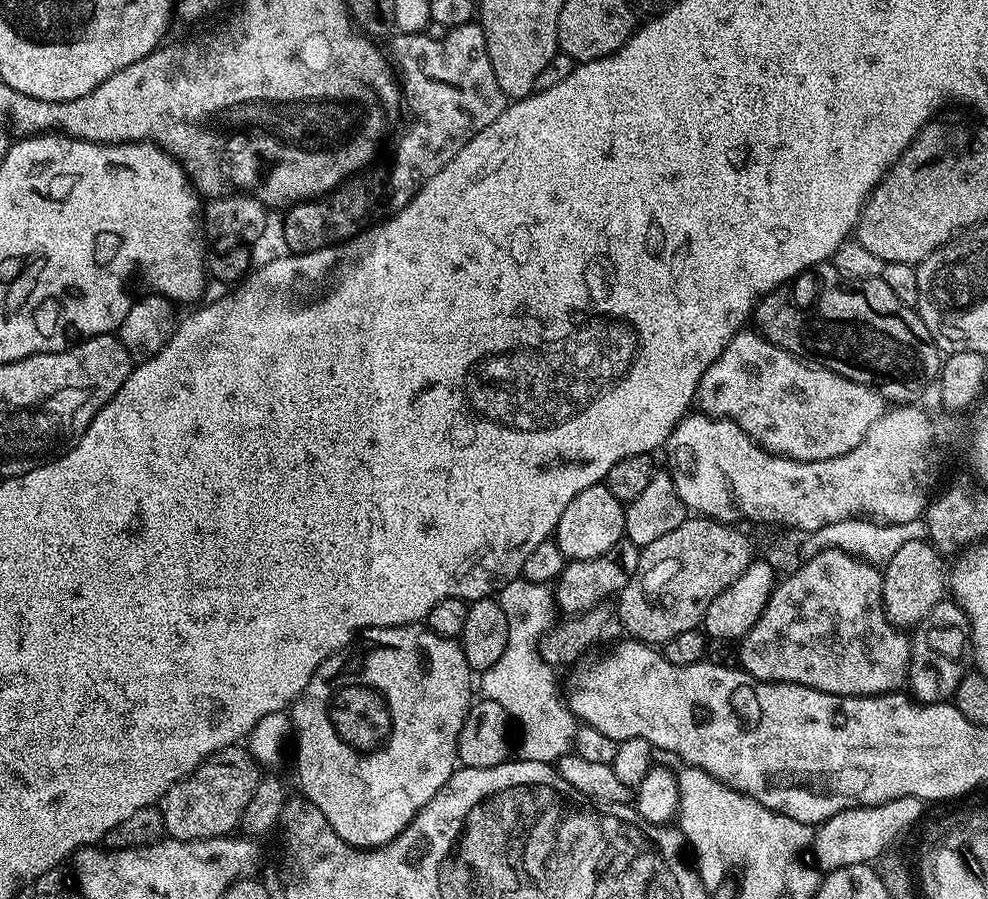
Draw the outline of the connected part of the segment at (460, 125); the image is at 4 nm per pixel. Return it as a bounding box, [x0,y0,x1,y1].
[283,22,506,256]

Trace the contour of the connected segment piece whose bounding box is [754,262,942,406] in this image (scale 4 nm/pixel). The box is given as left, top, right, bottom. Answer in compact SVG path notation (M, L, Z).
M832 262L807 268L795 280L781 284L760 299L754 313L754 324L761 336L767 337L772 344L777 344L790 355L799 356L805 362L873 388L885 401L900 406L919 401L940 375L940 347L934 342L926 322L922 322L915 307L904 304L881 278L855 280L842 275Z

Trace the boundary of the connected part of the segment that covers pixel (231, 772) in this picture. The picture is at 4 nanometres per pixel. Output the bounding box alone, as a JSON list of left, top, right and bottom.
[162,747,261,840]

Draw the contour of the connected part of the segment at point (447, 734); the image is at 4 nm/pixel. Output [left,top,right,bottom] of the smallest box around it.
[290,624,474,848]

